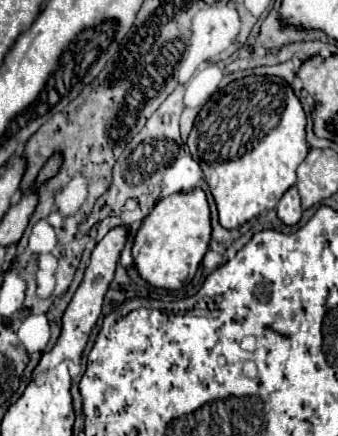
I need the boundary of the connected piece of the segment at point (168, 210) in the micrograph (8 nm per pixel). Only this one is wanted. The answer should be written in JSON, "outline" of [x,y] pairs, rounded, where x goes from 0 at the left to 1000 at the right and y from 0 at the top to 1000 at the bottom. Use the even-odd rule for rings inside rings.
{"outline":[[[595,433],[500,447],[453,475],[393,544],[393,599],[411,631],[476,663],[536,663],[583,626],[624,548],[624,489]]]}

